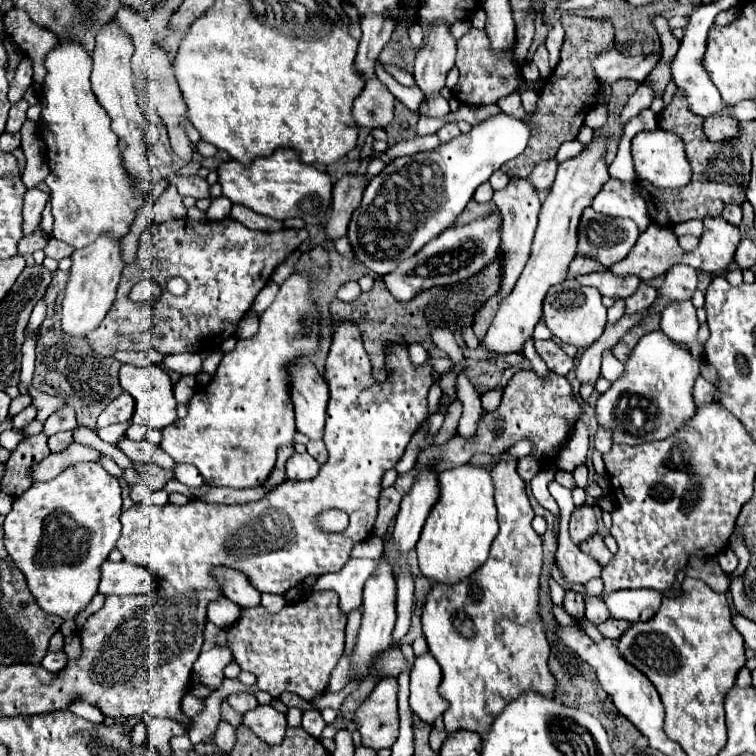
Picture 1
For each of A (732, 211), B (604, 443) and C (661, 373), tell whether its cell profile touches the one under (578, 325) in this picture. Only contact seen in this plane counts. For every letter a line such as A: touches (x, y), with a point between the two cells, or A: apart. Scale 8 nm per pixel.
A: apart
B: apart
C: apart

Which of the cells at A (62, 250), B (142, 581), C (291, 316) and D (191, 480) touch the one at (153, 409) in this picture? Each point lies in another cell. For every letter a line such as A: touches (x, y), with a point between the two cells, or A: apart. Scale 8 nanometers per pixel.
A: apart
B: apart
C: touches (169, 424)
D: apart

